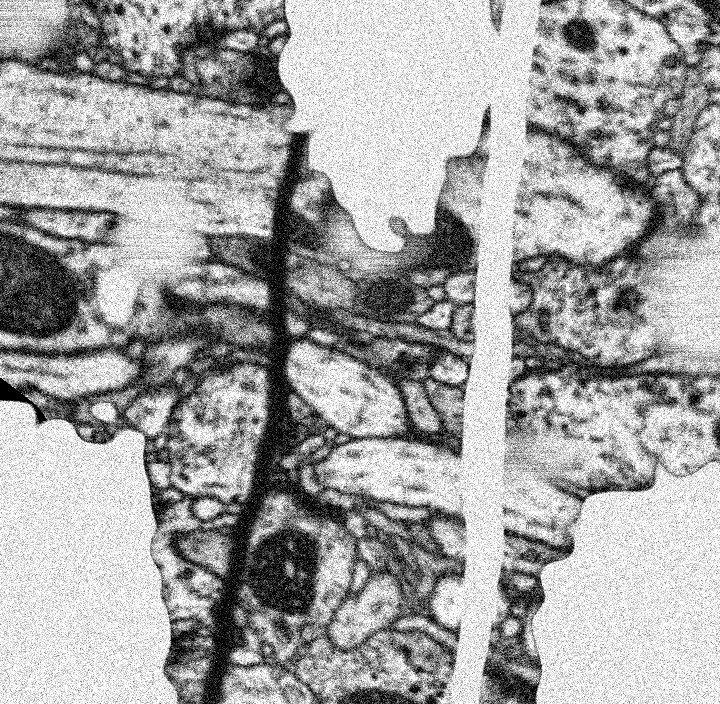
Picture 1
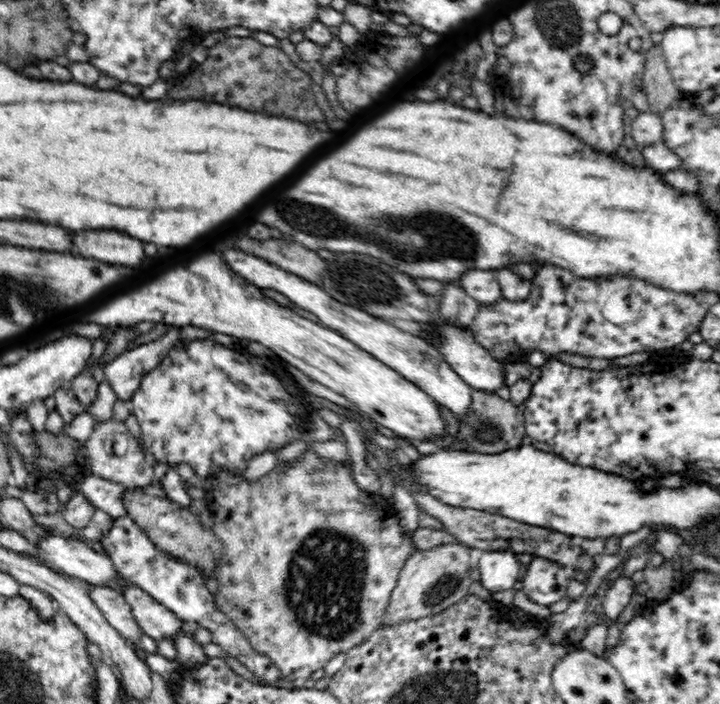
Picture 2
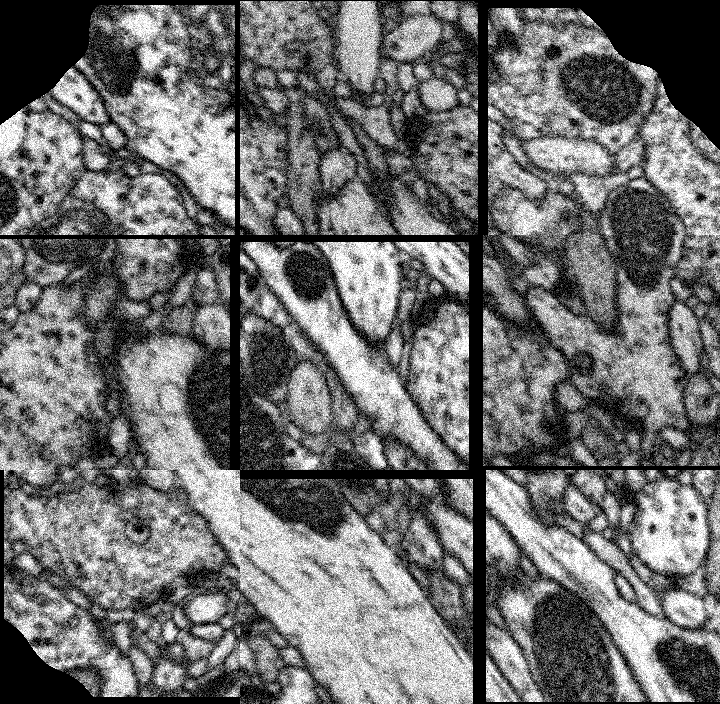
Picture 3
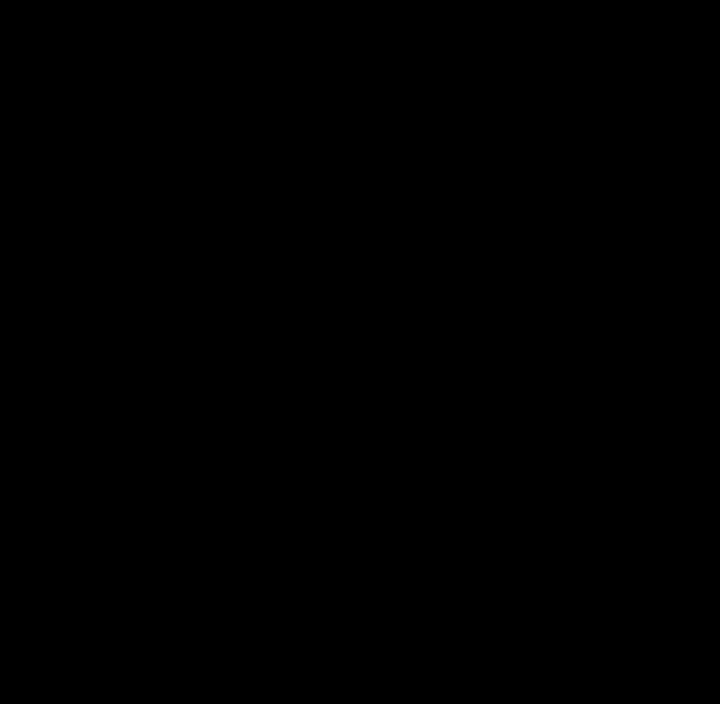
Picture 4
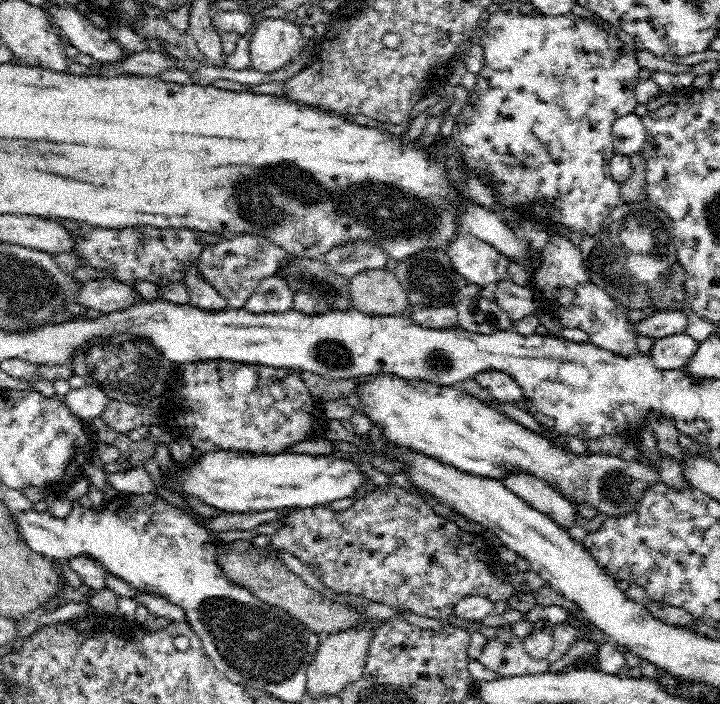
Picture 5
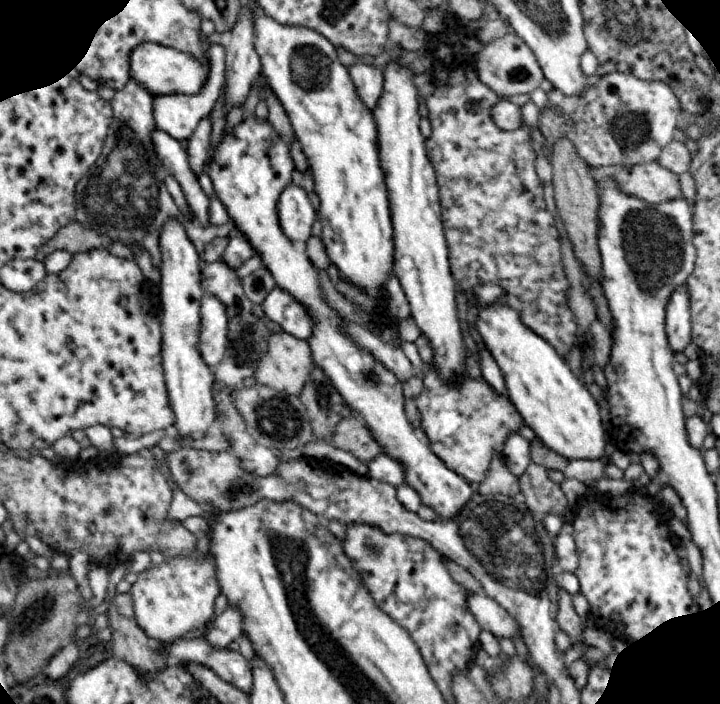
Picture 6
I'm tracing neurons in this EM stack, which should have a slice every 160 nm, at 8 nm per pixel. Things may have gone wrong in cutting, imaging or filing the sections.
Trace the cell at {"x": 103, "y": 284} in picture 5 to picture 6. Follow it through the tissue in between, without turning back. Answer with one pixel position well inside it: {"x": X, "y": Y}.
{"x": 495, "y": 620}

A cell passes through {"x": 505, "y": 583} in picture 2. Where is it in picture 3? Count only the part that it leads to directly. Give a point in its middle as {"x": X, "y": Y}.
{"x": 436, "y": 93}

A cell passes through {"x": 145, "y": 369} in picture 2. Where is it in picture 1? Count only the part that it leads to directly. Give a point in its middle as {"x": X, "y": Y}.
{"x": 149, "y": 416}

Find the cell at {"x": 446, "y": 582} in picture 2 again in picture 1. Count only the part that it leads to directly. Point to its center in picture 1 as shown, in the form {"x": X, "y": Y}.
{"x": 382, "y": 603}

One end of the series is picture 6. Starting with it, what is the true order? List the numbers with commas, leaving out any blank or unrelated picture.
6, 5, 3, 1, 2

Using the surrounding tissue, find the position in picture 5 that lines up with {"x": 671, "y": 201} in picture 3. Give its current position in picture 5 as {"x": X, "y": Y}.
{"x": 259, "y": 688}

